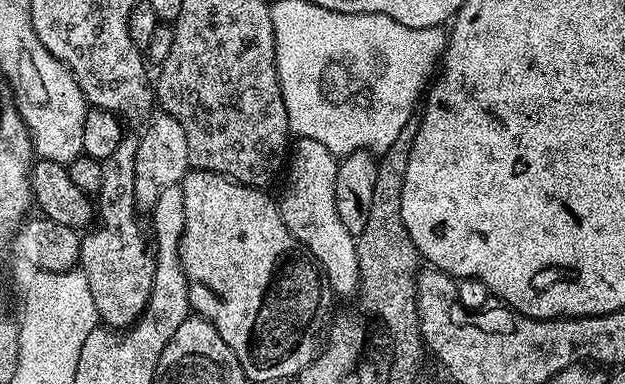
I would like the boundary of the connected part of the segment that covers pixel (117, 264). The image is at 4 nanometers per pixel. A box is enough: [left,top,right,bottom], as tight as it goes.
[78,142,155,330]

